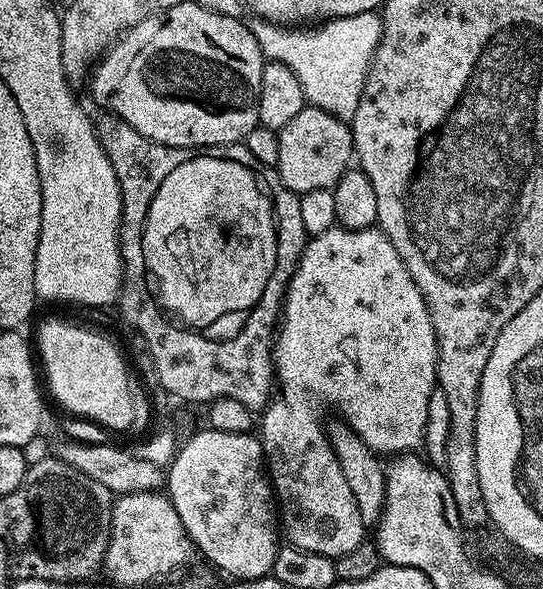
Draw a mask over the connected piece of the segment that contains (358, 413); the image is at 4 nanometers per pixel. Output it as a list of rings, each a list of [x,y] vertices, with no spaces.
[[[335,225],[327,233],[314,235],[306,242],[301,259],[293,275],[289,279],[289,287],[285,290],[285,302],[281,305],[279,326],[275,331],[273,340],[273,374],[275,376],[275,394],[270,398],[268,407],[259,415],[259,438],[261,450],[265,452],[265,466],[270,483],[273,484],[273,493],[279,512],[279,527],[290,544],[304,551],[338,557],[351,552],[360,545],[367,535],[367,528],[361,523],[359,505],[355,505],[355,497],[347,485],[347,477],[343,477],[343,469],[339,469],[337,454],[329,444],[326,424],[321,424],[321,414],[325,407],[337,407],[342,420],[348,423],[362,439],[374,441],[381,435],[377,426],[381,423],[381,411],[388,407],[397,407],[397,439],[401,443],[410,443],[410,448],[417,449],[425,442],[427,429],[427,405],[431,402],[431,393],[438,390],[437,385],[437,338],[435,325],[431,321],[431,313],[425,304],[423,293],[415,285],[411,273],[407,273],[407,265],[395,253],[395,245],[376,226],[364,227],[358,231],[348,231],[346,227]]]

